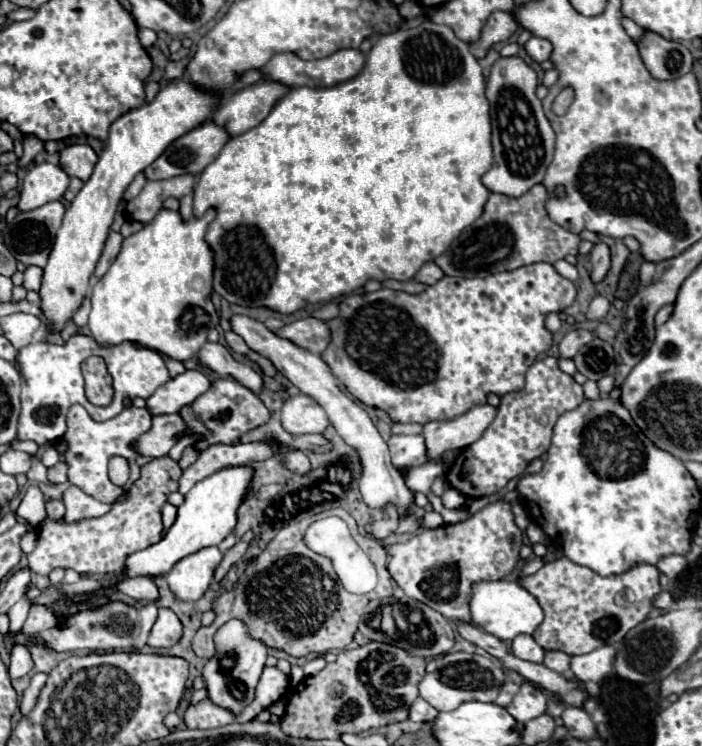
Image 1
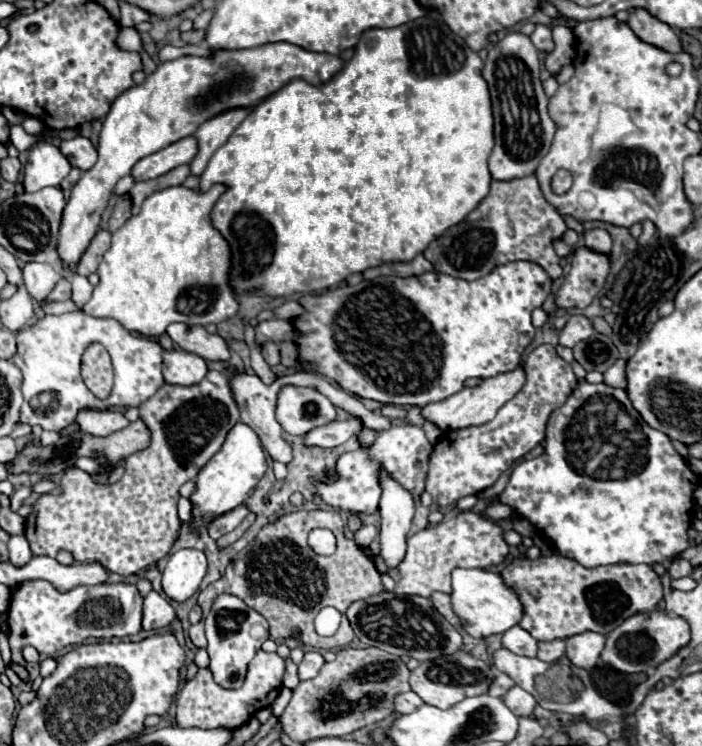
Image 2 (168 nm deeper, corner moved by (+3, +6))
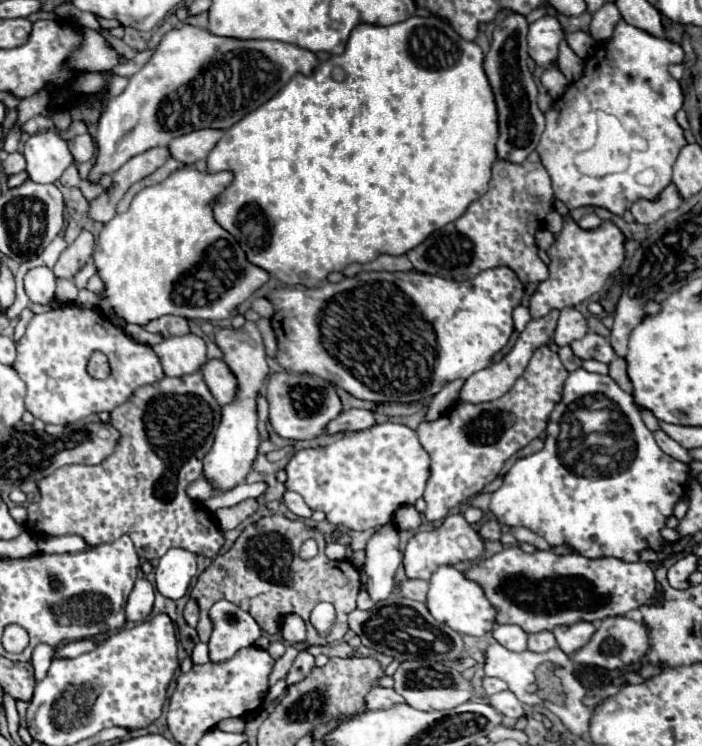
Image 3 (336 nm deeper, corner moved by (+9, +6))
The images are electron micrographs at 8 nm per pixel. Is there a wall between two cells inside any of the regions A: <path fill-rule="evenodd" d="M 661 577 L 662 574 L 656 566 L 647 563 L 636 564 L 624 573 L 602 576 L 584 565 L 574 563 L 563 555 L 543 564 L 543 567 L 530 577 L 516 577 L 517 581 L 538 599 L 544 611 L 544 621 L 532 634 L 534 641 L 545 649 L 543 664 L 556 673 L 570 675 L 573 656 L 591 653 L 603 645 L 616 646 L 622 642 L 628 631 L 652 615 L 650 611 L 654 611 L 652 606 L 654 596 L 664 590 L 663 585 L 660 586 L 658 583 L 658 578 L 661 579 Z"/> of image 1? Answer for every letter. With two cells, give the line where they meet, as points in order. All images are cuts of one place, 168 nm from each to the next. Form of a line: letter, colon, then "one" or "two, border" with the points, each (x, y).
A: two, border (545, 651), (562, 650), (570, 658)

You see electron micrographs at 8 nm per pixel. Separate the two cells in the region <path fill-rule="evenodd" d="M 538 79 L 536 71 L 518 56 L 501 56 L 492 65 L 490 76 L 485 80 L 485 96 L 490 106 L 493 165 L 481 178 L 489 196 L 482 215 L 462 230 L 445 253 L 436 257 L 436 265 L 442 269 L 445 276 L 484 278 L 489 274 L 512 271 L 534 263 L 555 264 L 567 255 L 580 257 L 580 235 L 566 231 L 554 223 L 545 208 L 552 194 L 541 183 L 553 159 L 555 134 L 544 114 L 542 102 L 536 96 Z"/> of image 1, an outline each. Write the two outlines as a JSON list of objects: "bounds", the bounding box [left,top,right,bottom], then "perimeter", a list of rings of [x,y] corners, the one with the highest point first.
[{"bounds":[481,56,555,197],"perimeter":[[[518,56],[499,57],[485,80],[491,117],[493,165],[481,178],[488,192],[521,197],[544,180],[555,151],[555,134],[544,114],[536,88],[536,71]]]},{"bounds":[436,184,580,278],"perimeter":[[[542,184],[532,187],[521,197],[489,192],[482,215],[462,230],[445,253],[436,257],[436,265],[445,276],[484,278],[489,274],[512,271],[534,263],[555,264],[567,255],[580,257],[580,235],[554,223],[546,212],[545,205],[551,196]]]}]

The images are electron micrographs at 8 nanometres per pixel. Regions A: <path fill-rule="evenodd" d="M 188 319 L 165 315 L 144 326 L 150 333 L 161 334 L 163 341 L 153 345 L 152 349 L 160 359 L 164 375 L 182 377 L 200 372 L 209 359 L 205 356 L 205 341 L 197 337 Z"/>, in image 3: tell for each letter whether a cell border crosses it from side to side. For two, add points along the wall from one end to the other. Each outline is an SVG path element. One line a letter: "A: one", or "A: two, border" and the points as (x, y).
A: two, border (192, 331), (183, 333), (180, 336), (163, 338)

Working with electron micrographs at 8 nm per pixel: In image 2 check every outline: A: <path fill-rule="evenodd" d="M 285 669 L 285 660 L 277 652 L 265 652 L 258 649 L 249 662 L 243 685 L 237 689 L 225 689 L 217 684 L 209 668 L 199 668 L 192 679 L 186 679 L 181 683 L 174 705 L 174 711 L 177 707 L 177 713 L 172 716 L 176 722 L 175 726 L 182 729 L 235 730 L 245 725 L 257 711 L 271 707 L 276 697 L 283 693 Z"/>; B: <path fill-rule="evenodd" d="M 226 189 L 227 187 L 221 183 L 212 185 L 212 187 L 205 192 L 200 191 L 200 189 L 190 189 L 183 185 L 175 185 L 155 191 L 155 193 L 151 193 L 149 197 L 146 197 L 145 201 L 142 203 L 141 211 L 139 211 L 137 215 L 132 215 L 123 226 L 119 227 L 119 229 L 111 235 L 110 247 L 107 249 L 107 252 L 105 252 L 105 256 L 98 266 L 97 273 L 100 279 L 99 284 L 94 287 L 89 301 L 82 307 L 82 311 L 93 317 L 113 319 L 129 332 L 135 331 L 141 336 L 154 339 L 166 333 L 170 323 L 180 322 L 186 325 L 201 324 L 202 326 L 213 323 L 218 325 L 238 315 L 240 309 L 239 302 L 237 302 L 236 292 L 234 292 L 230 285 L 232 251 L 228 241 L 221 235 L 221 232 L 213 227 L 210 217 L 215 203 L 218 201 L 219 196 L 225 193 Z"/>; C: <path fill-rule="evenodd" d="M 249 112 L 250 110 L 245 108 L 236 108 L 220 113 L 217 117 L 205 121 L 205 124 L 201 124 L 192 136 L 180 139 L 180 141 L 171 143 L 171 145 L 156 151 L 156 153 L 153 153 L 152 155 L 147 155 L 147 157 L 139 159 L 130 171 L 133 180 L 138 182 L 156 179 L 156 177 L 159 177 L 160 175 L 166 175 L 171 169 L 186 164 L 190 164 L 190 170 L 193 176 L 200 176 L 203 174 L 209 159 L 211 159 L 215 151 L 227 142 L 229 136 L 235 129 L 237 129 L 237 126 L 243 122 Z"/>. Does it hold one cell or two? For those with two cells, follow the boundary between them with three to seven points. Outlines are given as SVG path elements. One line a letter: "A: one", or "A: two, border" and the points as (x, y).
A: one
B: one
C: two, border (192, 135), (196, 140), (196, 153), (191, 159), (190, 164)

